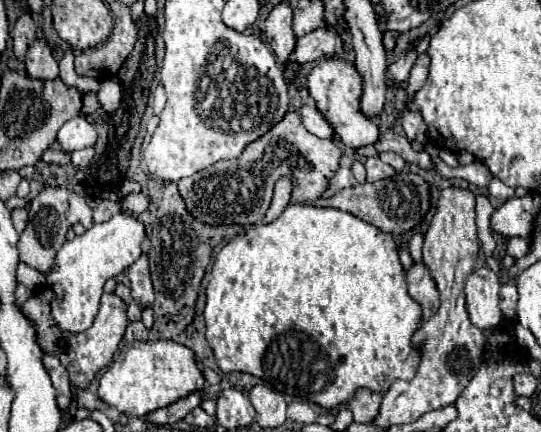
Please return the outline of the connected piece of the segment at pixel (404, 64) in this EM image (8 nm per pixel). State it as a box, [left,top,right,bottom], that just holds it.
[386,51,416,83]

